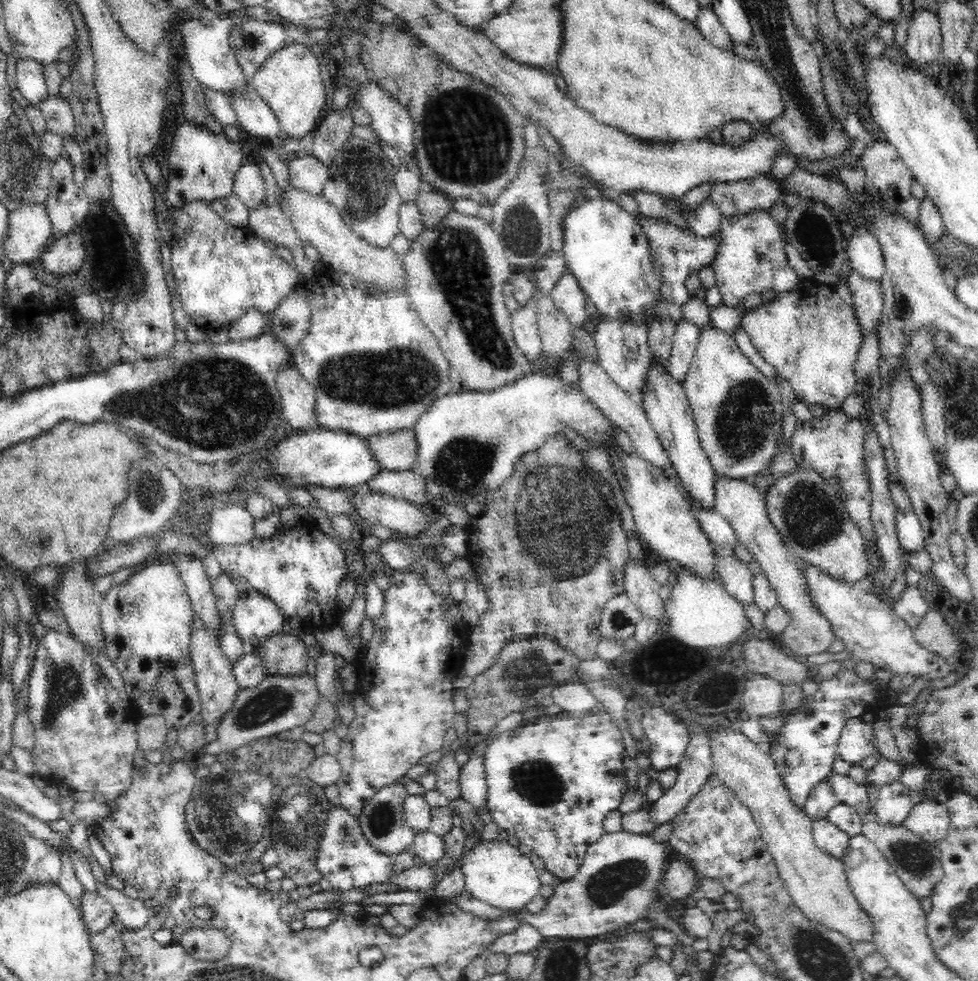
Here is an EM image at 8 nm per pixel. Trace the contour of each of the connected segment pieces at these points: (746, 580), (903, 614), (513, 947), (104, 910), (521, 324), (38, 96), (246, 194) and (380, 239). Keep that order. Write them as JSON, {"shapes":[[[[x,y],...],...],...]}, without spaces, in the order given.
{"shapes":[[[[736,555],[717,559],[716,574],[723,580],[726,590],[745,606],[753,602],[752,576],[754,566],[742,562]]],[[[918,585],[907,586],[892,608],[911,629],[915,629],[930,612]]],[[[520,923],[514,932],[502,935],[500,939],[494,940],[489,947],[489,954],[504,954],[509,958],[514,954],[535,952],[544,942],[537,928],[528,924]]],[[[97,892],[82,895],[80,911],[86,928],[93,933],[102,932],[116,915],[110,901]]],[[[528,301],[523,307],[518,307],[511,317],[513,338],[517,348],[532,362],[539,358],[542,351],[539,327],[535,320],[534,303]]],[[[19,58],[16,67],[17,90],[30,102],[32,107],[39,108],[48,96],[44,83],[43,66],[33,60]]],[[[244,160],[234,178],[233,193],[252,210],[265,202],[264,186],[260,168],[252,160]]],[[[350,137],[330,163],[330,178],[323,188],[326,200],[342,214],[346,224],[372,246],[386,248],[400,233],[399,210],[403,203],[394,185],[397,167],[382,151],[378,140]]]]}

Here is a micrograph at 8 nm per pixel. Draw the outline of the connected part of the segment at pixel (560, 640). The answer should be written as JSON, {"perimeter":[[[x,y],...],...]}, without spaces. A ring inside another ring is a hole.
{"perimeter":[[[548,436],[536,450],[526,452],[516,462],[512,475],[496,490],[488,490],[484,494],[485,508],[477,518],[472,518],[469,525],[467,560],[471,562],[478,573],[478,580],[486,591],[489,608],[480,615],[477,625],[470,629],[464,662],[458,676],[454,679],[454,688],[465,689],[473,684],[474,679],[486,672],[487,668],[497,663],[502,649],[514,639],[546,638],[555,640],[560,646],[573,650],[581,660],[596,660],[599,658],[597,644],[601,636],[599,624],[605,604],[613,597],[625,592],[625,566],[630,560],[630,552],[626,536],[620,525],[620,517],[614,504],[614,495],[610,485],[597,473],[592,473],[583,462],[582,455],[574,444],[564,436]]]}

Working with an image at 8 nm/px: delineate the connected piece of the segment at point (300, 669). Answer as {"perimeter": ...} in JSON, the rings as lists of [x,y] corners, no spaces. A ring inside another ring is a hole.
{"perimeter":[[[278,633],[267,638],[255,650],[267,662],[268,675],[299,677],[312,671],[310,658],[302,637],[296,633]]]}

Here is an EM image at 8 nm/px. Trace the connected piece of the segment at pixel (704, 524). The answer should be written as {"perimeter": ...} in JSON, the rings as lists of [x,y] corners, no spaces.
{"perimeter":[[[691,506],[696,519],[698,519],[700,529],[704,532],[704,536],[714,546],[731,547],[736,546],[736,533],[732,525],[722,517],[716,509],[698,509]]]}

